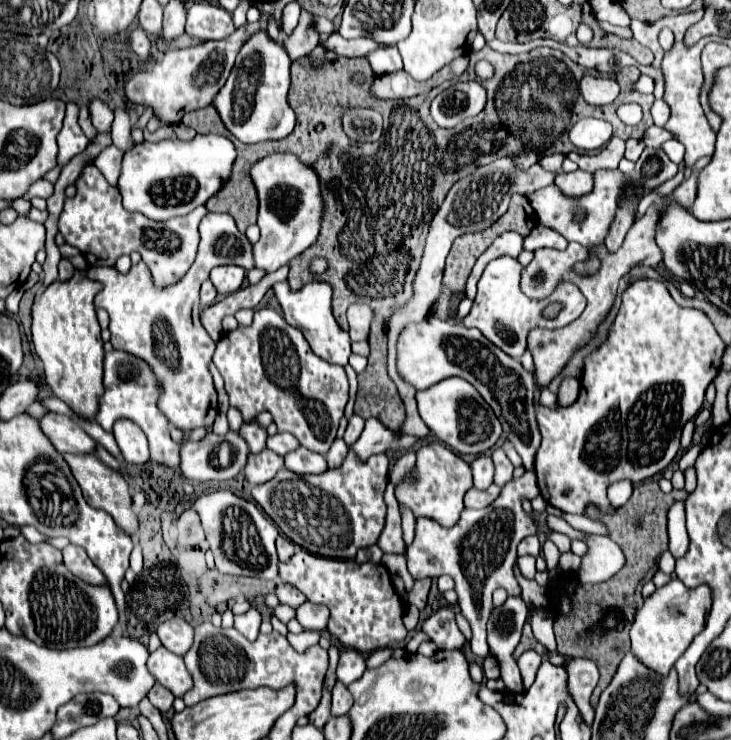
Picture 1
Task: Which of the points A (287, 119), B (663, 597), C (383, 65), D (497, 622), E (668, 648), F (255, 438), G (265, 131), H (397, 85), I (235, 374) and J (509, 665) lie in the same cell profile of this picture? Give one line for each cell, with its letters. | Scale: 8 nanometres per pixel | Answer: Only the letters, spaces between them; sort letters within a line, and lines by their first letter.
A G
B E
C
D J
F
H
I

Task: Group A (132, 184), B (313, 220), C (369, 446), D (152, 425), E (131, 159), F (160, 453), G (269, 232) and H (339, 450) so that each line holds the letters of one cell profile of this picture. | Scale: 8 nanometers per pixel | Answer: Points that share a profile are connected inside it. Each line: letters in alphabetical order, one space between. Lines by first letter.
A E
B G
C
D F
H

